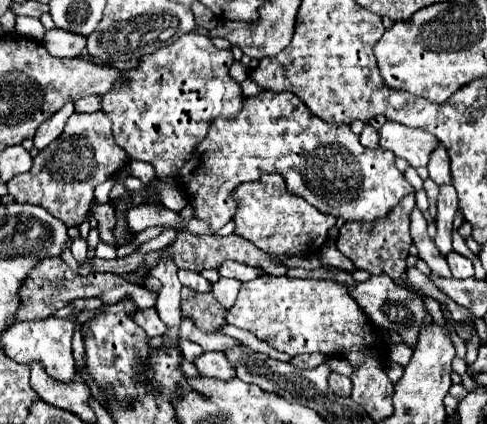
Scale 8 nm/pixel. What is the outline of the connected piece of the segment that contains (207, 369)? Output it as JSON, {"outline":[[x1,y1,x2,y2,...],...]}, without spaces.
{"outline":[[211,351,211,353,203,353,197,361,195,367,199,369,199,373,203,377,213,377,219,381,231,381,235,379,235,365,227,359,227,355,223,351]]}

